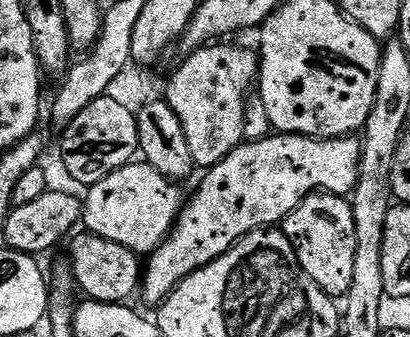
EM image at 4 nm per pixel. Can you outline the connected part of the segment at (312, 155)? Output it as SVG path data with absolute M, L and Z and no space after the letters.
M277 133L258 141L245 141L235 151L231 151L231 155L224 157L218 165L214 165L204 174L205 178L202 179L201 186L194 191L193 198L190 201L188 198L184 202L182 211L165 242L156 251L148 254L143 265L140 296L145 296L146 303L153 305L152 307L160 306L183 279L222 257L248 233L280 226L285 216L295 211L295 207L299 207L303 198L310 197L318 191L338 195L352 194L360 170L361 141L353 135L318 139L300 137L297 133Z

